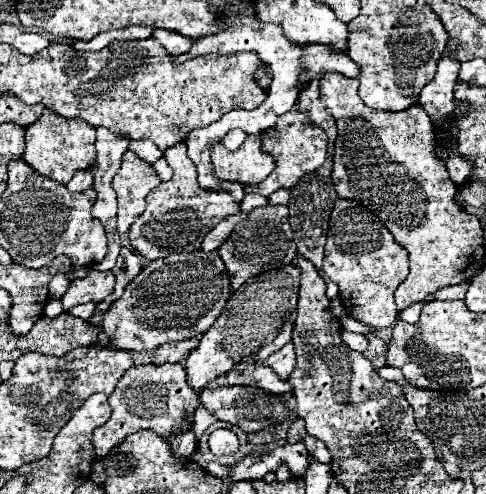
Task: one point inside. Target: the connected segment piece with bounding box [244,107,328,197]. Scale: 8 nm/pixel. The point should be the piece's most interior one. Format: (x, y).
(298, 149)

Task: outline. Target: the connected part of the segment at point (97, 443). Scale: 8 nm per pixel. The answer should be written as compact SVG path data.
M134 365L116 385L116 391L110 395L112 417L100 425L92 435L92 445L98 457L104 457L114 445L118 445L126 435L136 431L154 431L168 441L168 435L176 431L192 429L192 417L198 409L198 393L192 391L186 379L186 369L178 365Z

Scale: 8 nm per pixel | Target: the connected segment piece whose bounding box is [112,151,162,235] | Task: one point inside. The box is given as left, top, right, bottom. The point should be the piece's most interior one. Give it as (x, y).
(136, 179)

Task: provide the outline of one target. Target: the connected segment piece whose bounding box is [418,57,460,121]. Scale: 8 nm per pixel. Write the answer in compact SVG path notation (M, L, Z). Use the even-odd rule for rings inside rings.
M442 57L438 63L438 69L436 69L436 77L420 93L418 103L422 107L426 107L432 121L444 117L444 115L448 115L448 111L452 111L452 99L454 99L452 89L454 89L458 69L460 69L460 61Z

